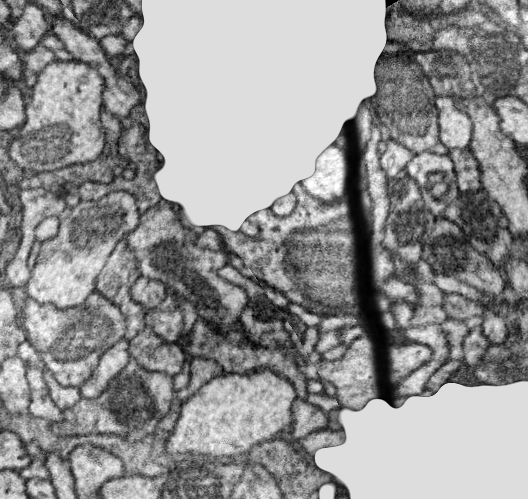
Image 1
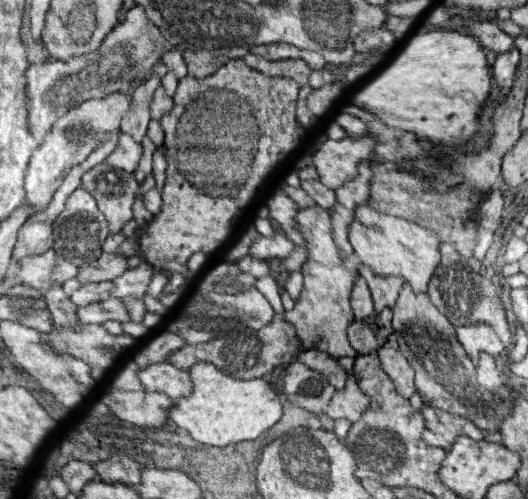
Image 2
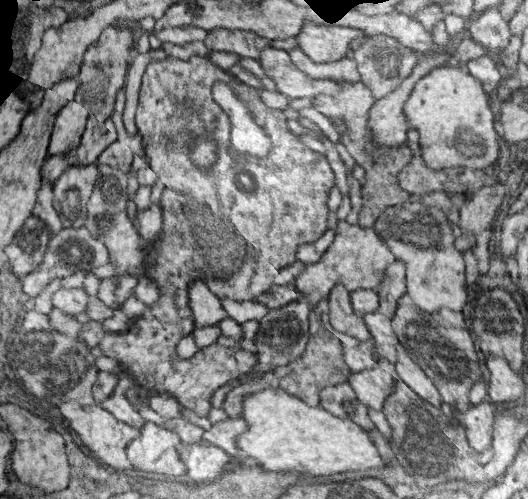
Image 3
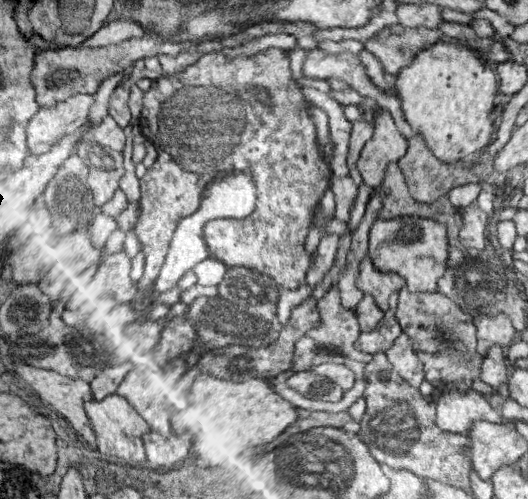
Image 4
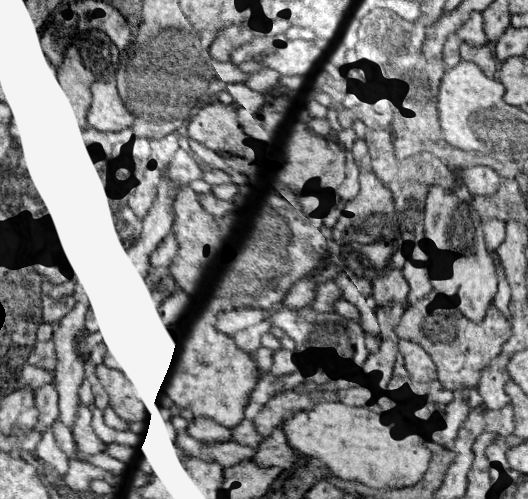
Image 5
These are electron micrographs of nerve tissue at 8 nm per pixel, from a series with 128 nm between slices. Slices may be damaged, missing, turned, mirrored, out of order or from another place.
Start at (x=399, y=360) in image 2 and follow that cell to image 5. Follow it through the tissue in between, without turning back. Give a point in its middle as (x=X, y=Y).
(x=425, y=381)

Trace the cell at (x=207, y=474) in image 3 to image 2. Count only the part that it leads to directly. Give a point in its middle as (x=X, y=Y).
(x=139, y=409)

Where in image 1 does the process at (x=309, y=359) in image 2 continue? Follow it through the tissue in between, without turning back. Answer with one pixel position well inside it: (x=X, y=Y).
(x=153, y=354)

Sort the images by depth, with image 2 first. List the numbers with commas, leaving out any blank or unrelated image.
2, 4, 3, 1, 5

